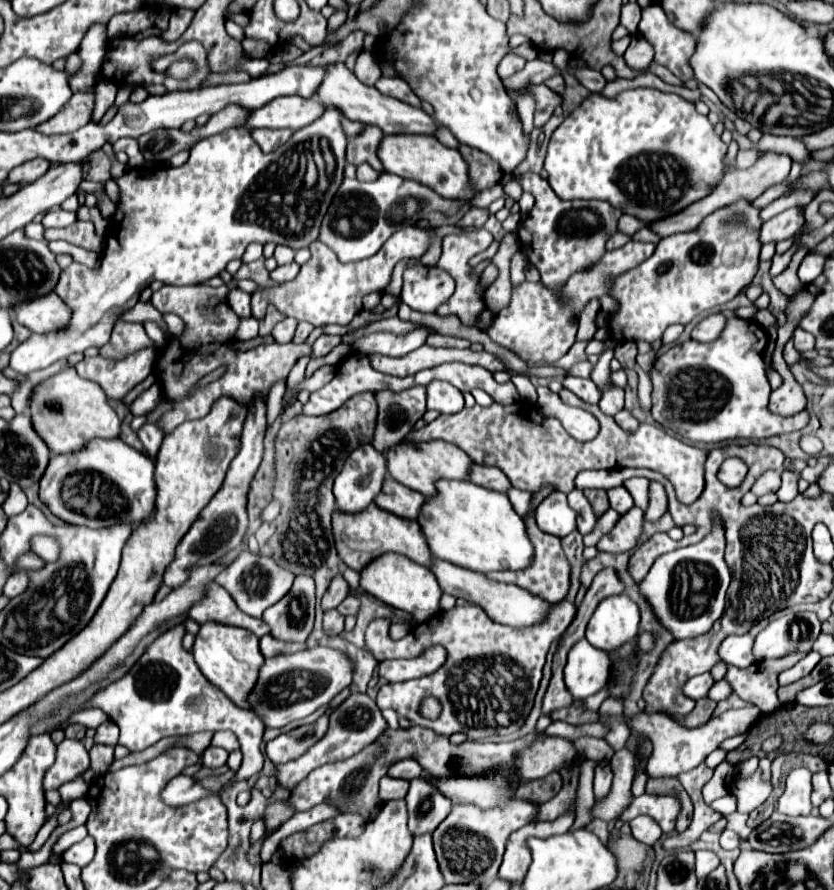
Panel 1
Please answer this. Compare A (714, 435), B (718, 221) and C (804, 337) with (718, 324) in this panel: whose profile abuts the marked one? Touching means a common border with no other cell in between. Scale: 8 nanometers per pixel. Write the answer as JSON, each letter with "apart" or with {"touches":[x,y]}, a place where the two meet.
{"A":{"touches":[715,338]},"B":{"touches":[709,312]},"C":"apart"}

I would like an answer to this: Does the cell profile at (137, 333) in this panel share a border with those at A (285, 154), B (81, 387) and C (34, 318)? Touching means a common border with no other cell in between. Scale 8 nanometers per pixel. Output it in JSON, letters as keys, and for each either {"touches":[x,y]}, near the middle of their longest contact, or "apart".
{"A":{"touches":[110,335]},"B":"apart","C":"apart"}

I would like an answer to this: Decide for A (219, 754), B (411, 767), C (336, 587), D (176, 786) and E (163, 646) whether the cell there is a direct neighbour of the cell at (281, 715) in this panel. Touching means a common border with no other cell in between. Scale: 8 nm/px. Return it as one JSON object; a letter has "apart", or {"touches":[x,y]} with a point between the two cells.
{"A":"apart","B":"apart","C":"apart","D":"apart","E":{"touches":[256,716]}}

